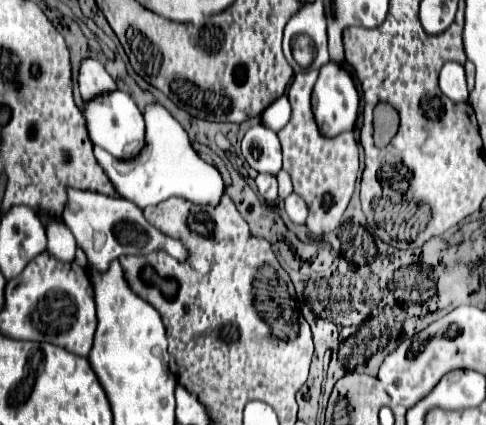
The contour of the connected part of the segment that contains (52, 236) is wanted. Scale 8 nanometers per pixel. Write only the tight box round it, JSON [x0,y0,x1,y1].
[46,220,76,262]

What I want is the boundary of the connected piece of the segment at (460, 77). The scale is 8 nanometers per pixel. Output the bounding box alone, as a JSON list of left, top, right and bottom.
[440,62,468,102]

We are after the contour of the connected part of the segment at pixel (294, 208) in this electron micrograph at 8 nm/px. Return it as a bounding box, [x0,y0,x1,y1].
[286,194,308,224]

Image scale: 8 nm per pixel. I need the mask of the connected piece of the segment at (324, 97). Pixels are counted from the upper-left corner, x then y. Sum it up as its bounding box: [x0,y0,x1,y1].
[312,62,360,136]

